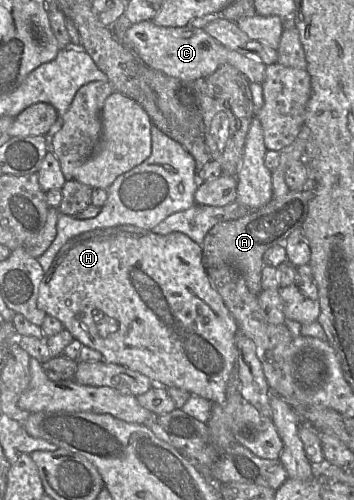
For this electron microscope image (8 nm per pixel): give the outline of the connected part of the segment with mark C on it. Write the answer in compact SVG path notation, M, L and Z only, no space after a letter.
M142 21L130 25L123 33L123 40L149 67L180 80L203 80L226 63L237 68L249 82L262 84L265 80L266 65L227 49L205 30L190 24L183 27L162 27L153 21Z

